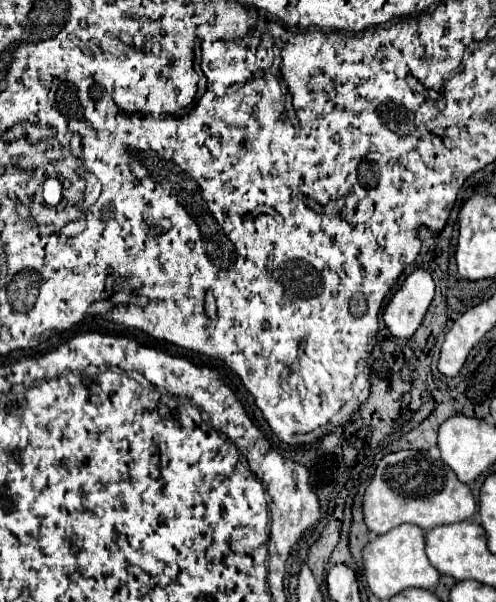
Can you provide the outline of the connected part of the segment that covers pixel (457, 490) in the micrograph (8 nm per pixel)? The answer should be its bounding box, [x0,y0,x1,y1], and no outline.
[362,449,476,535]

